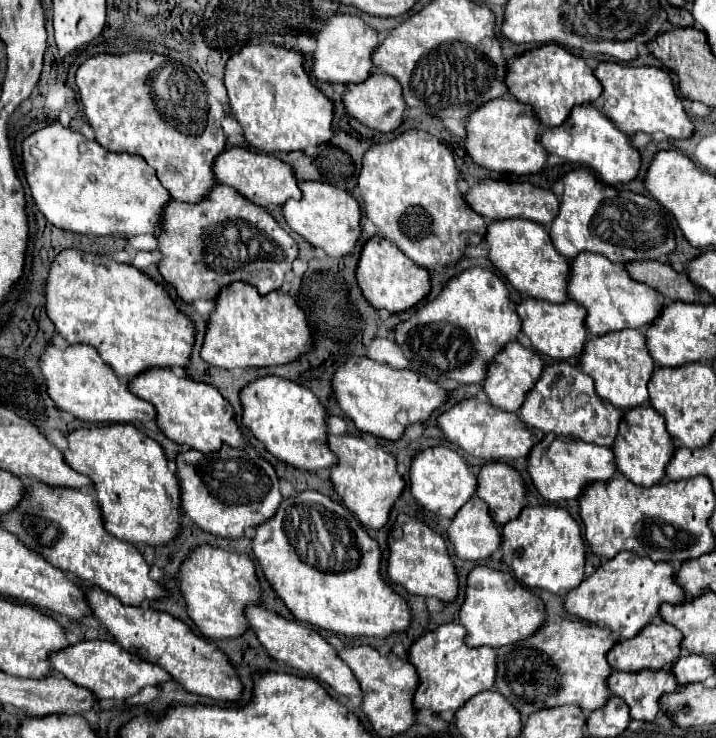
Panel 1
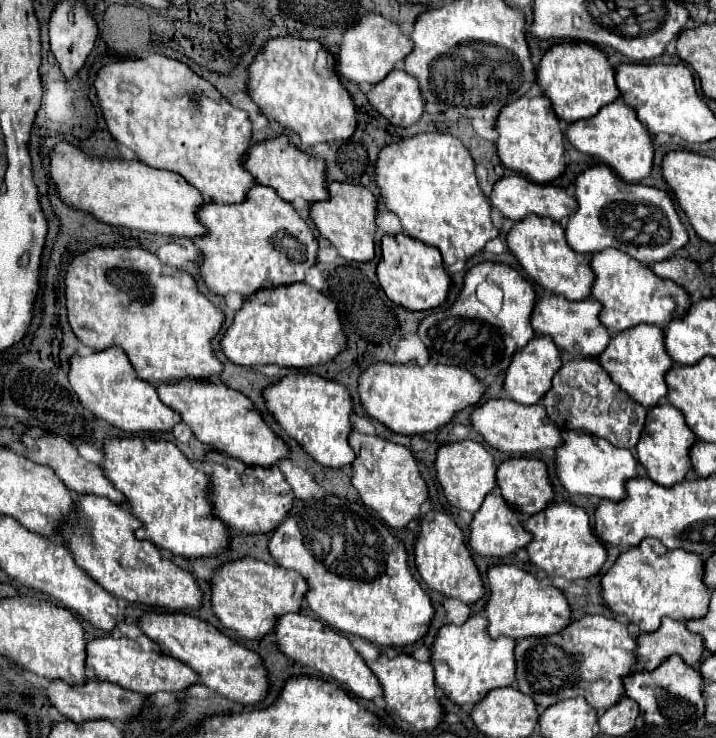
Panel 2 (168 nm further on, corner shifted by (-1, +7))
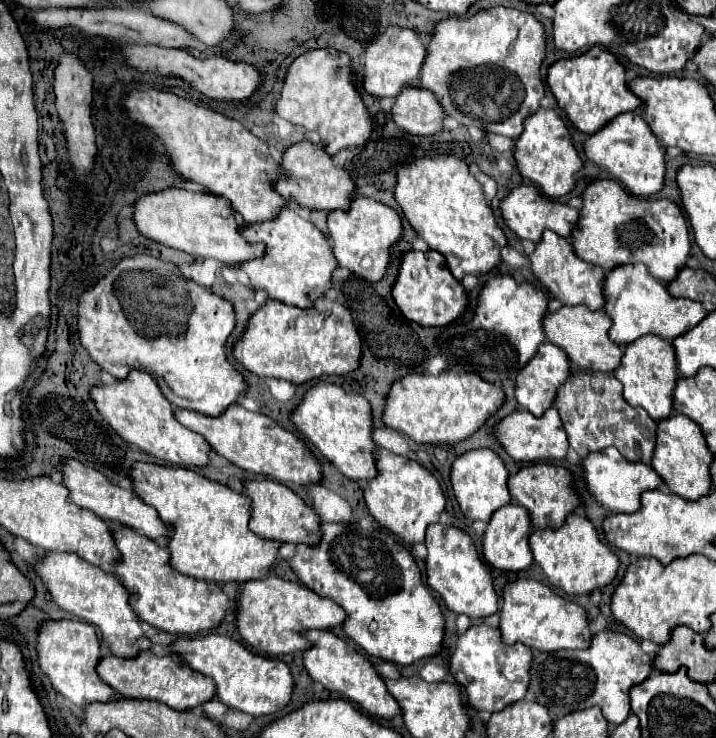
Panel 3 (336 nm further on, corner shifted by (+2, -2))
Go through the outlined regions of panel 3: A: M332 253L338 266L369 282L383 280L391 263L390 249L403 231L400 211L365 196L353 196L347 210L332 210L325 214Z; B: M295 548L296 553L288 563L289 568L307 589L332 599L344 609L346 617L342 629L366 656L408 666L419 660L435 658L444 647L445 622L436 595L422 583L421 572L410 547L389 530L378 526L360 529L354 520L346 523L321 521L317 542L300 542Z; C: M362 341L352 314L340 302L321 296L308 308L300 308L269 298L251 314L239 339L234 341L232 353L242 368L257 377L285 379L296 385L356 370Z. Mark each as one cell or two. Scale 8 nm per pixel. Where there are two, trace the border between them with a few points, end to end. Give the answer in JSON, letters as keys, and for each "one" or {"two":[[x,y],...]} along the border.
{"A":"one","B":"one","C":"one"}

